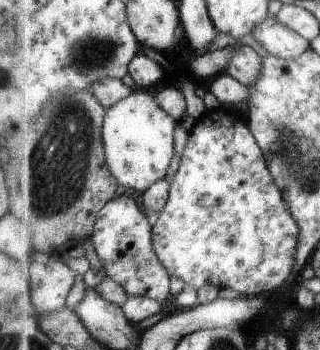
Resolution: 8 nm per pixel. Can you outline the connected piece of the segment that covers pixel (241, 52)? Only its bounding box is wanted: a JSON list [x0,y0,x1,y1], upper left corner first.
[227,42,263,86]

